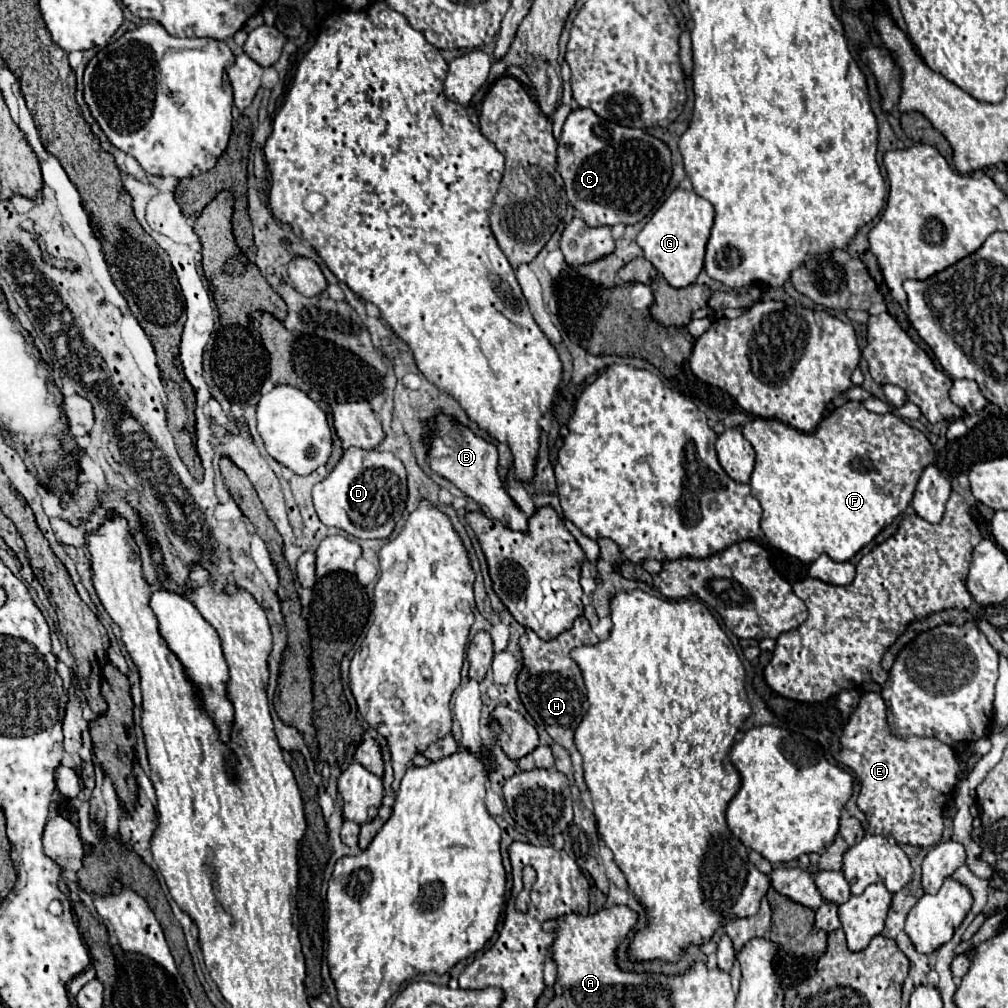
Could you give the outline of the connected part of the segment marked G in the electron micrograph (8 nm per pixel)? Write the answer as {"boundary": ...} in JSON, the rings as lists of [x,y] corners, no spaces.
{"boundary":[[[677,187],[655,211],[655,215],[645,223],[645,227],[637,235],[637,245],[643,249],[645,259],[653,263],[653,267],[669,281],[671,287],[687,287],[697,279],[703,269],[705,247],[711,235],[713,219],[715,209],[707,199],[699,197],[693,191]]]}

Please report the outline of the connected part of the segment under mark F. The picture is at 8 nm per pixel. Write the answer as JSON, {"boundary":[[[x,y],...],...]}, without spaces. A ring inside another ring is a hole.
{"boundary":[[[847,401],[845,405],[837,407],[831,415],[827,415],[815,433],[799,433],[797,429],[781,423],[781,421],[775,421],[775,419],[753,419],[749,423],[743,425],[743,437],[753,445],[755,453],[757,453],[757,459],[755,459],[755,469],[753,469],[753,485],[751,485],[751,491],[753,495],[759,499],[761,503],[761,529],[765,533],[765,537],[769,539],[769,543],[781,551],[785,551],[787,555],[791,557],[797,557],[799,561],[803,563],[813,563],[821,553],[827,553],[831,559],[835,561],[849,561],[851,557],[855,557],[865,545],[869,545],[887,525],[893,523],[895,517],[899,517],[907,505],[911,503],[913,499],[913,493],[915,493],[915,487],[917,487],[917,481],[919,481],[919,475],[923,473],[923,469],[927,465],[931,465],[935,461],[935,451],[933,451],[933,445],[929,443],[929,439],[915,427],[907,425],[903,419],[899,419],[897,415],[893,413],[885,413],[885,415],[877,415],[877,413],[871,413],[867,411],[859,401]]]}

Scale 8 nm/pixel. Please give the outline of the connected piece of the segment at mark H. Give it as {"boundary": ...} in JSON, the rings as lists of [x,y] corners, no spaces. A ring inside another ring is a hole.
{"boundary":[[[577,617],[569,631],[563,631],[561,635],[557,635],[551,641],[539,639],[531,629],[527,629],[527,633],[519,639],[519,647],[523,653],[523,669],[517,677],[517,689],[519,689],[521,701],[523,701],[525,709],[529,711],[529,715],[533,717],[533,721],[537,725],[541,725],[555,743],[559,743],[561,747],[565,747],[571,753],[573,767],[575,767],[575,783],[581,793],[587,791],[587,787],[583,781],[581,755],[575,747],[573,735],[575,735],[575,729],[579,727],[583,715],[587,713],[589,703],[587,703],[587,689],[585,689],[585,683],[581,677],[581,671],[579,671],[577,663],[569,657],[569,653],[575,647],[593,645],[597,641],[599,639],[591,631],[591,625],[585,617]]]}

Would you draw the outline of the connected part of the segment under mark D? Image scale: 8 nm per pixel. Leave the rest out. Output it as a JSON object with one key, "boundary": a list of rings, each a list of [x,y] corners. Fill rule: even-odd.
{"boundary":[[[351,447],[337,467],[313,487],[317,517],[327,527],[343,529],[357,539],[385,539],[401,519],[407,501],[405,467],[393,453]]]}

